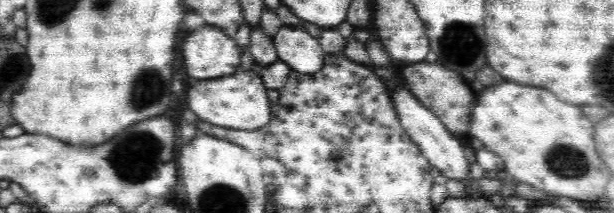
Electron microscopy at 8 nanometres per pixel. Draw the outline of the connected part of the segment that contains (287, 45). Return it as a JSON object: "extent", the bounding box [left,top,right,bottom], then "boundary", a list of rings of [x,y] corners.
{"extent":[272,25,326,74],"boundary":[[[283,25],[272,38],[279,60],[292,70],[300,74],[315,74],[323,69],[326,53],[318,38],[311,36],[303,27]]]}

